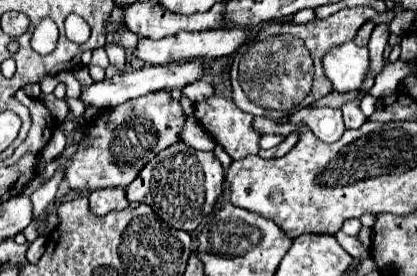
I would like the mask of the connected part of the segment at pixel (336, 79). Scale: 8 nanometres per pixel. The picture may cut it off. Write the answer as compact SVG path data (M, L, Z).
M353 41L331 49L323 57L325 75L333 81L335 91L361 89L365 75L369 73L369 47L359 47Z

